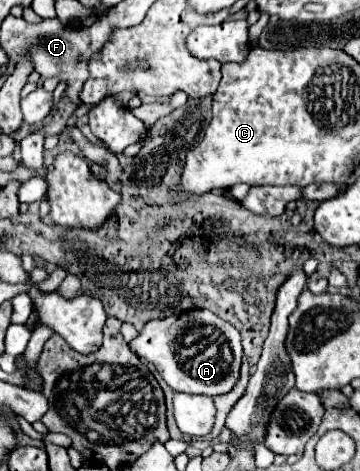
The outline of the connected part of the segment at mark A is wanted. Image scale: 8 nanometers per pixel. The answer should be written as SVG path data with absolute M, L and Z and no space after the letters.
M193 309L181 317L151 319L143 331L129 343L131 351L153 363L165 383L181 393L197 395L225 395L237 379L241 367L241 335L227 321L219 319L207 309Z

